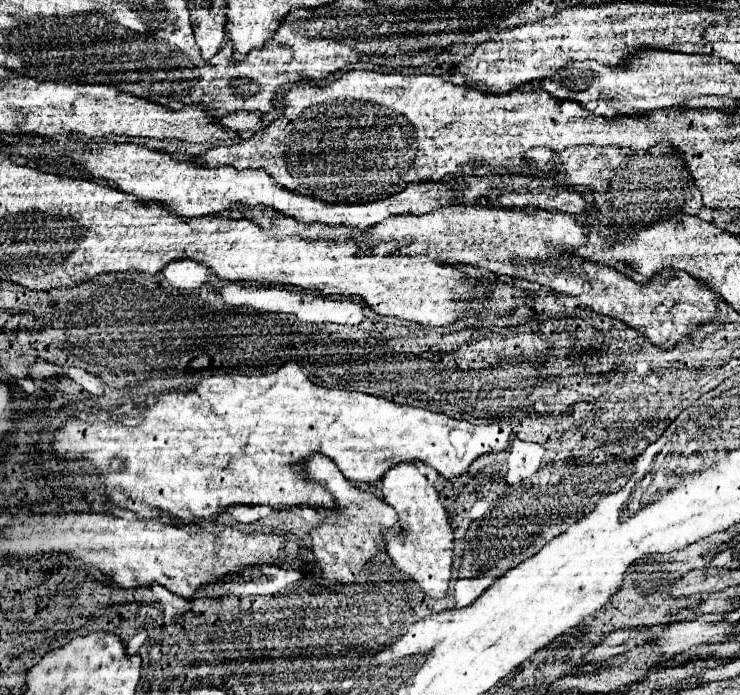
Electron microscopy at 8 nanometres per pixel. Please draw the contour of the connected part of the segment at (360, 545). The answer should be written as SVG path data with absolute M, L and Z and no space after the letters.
M317 454L303 464L303 472L307 472L309 480L323 484L337 498L335 510L317 510L325 516L335 516L339 520L335 524L323 524L321 528L311 532L313 560L327 576L335 578L339 584L357 584L355 578L363 570L363 566L371 562L381 550L385 550L385 532L399 522L399 516L389 504L375 498L373 494L361 492L349 480L345 480L333 460Z

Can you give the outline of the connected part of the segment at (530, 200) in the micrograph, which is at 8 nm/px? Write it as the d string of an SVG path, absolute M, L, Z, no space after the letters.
M539 188L535 194L509 194L505 198L495 200L495 206L509 206L509 208L543 208L543 210L561 210L567 214L581 214L585 208L583 198L579 192L557 190L557 188Z

